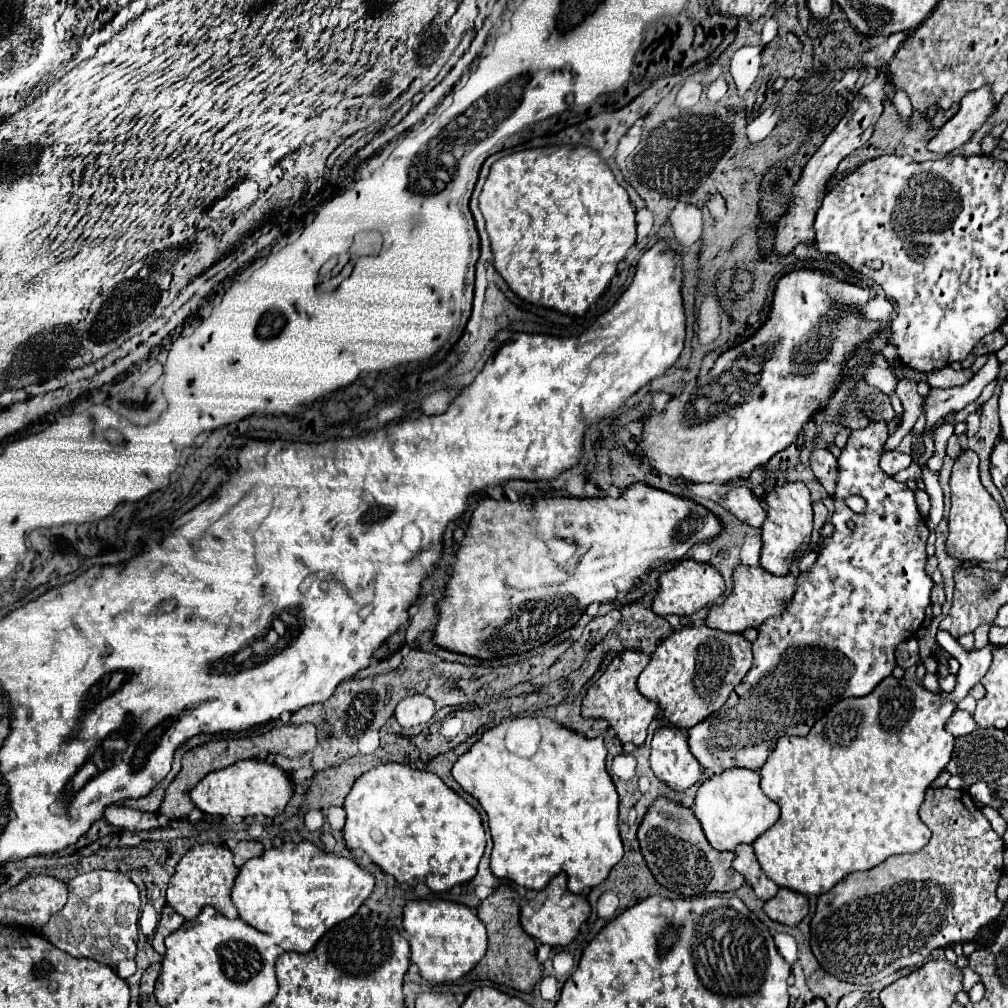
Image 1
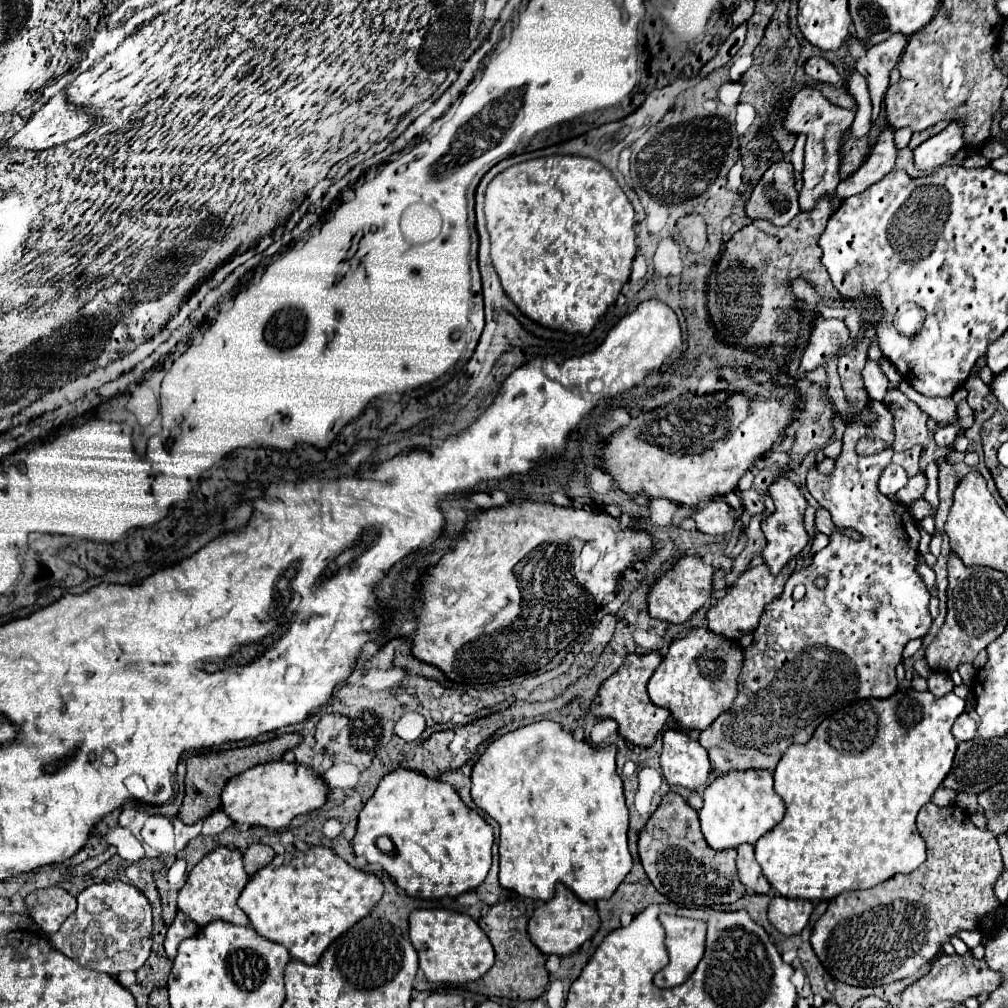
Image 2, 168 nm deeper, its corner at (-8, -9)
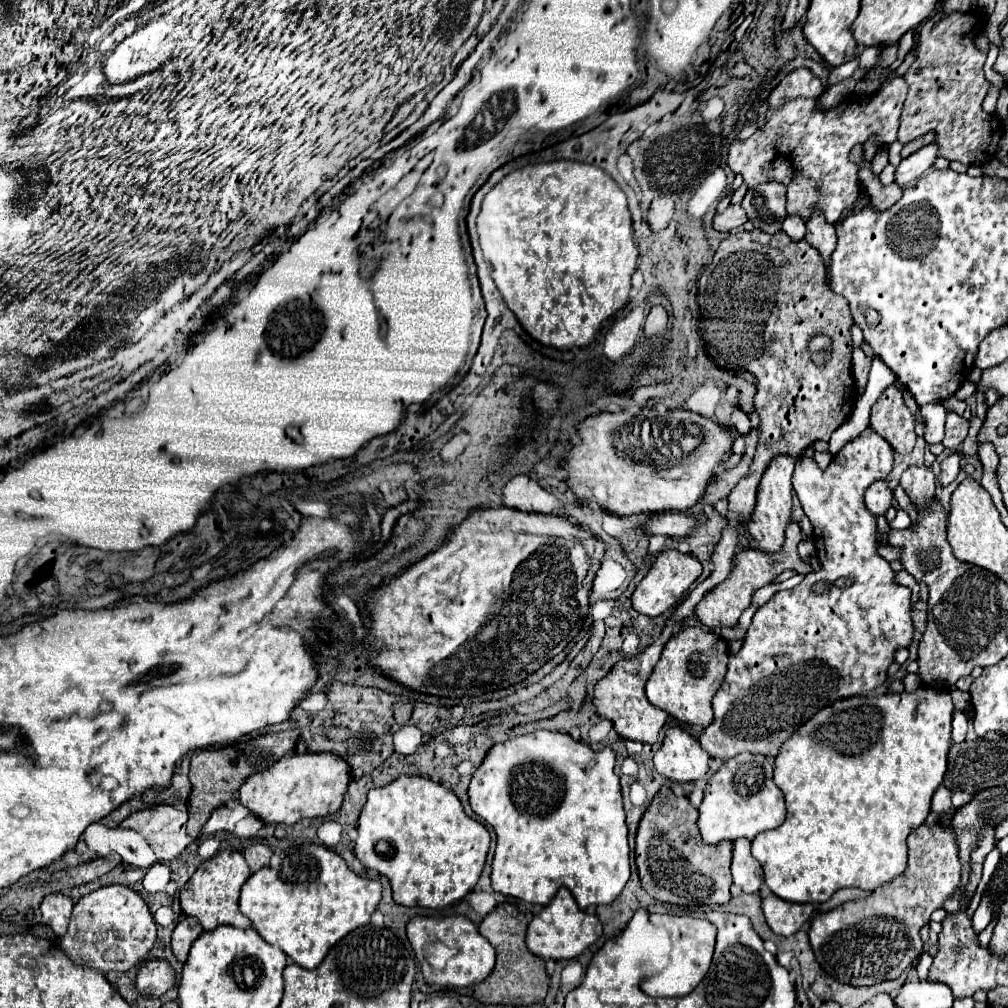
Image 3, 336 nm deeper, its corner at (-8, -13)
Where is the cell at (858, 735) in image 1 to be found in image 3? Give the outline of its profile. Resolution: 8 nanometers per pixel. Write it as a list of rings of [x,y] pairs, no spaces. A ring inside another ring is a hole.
[[[921,686],[915,692],[901,692],[901,694],[879,694],[879,696],[853,696],[847,700],[839,700],[837,704],[831,704],[823,708],[819,714],[815,714],[807,724],[803,724],[795,736],[791,736],[783,746],[779,756],[775,758],[775,784],[785,794],[787,802],[787,818],[785,822],[769,832],[763,832],[755,836],[753,840],[753,856],[763,866],[765,884],[773,894],[787,902],[827,902],[837,890],[841,888],[861,888],[861,890],[875,890],[887,882],[891,882],[895,876],[901,876],[907,870],[907,836],[911,830],[915,830],[929,814],[931,808],[931,796],[943,782],[945,770],[947,770],[947,754],[951,748],[951,716],[953,716],[953,702],[949,692]]]

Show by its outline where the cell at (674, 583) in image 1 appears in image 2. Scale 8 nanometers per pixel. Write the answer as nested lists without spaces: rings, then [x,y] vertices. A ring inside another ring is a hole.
[[[699,556],[679,558],[665,574],[661,574],[647,594],[647,608],[651,618],[665,622],[687,622],[693,612],[697,612],[711,598],[711,576],[713,566],[705,564]]]

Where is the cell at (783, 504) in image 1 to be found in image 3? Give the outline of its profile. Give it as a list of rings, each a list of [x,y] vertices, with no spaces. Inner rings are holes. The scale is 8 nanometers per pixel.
[[[791,456],[775,458],[765,470],[759,490],[757,490],[757,506],[747,526],[749,526],[753,540],[757,542],[757,548],[767,554],[781,552],[785,544],[785,528],[791,522],[791,508],[793,508],[793,488],[791,488],[793,468],[795,468],[795,460]]]

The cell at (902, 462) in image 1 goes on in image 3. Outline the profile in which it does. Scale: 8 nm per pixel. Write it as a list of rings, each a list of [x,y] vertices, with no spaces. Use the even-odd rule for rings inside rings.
[[[877,480],[865,492],[865,506],[877,516],[885,514],[885,510],[891,506],[891,500],[893,500],[893,490],[889,488],[887,480]]]

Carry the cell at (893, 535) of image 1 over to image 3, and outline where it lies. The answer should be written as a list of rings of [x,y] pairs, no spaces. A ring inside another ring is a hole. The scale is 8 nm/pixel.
[[[871,426],[865,428],[855,440],[845,444],[825,470],[821,470],[815,460],[807,456],[797,458],[793,490],[797,492],[801,506],[813,524],[813,538],[817,556],[821,560],[821,570],[807,574],[799,586],[781,590],[767,604],[763,604],[753,616],[743,640],[743,648],[729,656],[725,682],[713,696],[715,718],[699,736],[701,748],[705,748],[711,758],[727,762],[739,752],[775,758],[783,742],[789,740],[795,730],[811,720],[811,716],[815,716],[821,708],[881,686],[887,680],[887,668],[893,662],[895,650],[911,644],[915,632],[911,616],[911,590],[895,582],[895,570],[877,554],[877,516],[871,516],[863,504],[865,490],[875,480],[887,478],[891,466],[893,448]],[[837,578],[851,578],[853,584],[847,588],[833,586],[825,594],[811,592],[811,586],[817,580],[835,582]]]

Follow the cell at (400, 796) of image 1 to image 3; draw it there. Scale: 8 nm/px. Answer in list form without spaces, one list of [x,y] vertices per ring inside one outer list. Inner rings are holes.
[[[399,776],[383,788],[369,790],[367,802],[359,816],[357,832],[353,852],[359,862],[365,868],[373,868],[387,876],[397,904],[423,908],[445,908],[457,900],[463,900],[477,884],[491,844],[487,828],[465,814],[459,798],[443,784],[423,776]]]

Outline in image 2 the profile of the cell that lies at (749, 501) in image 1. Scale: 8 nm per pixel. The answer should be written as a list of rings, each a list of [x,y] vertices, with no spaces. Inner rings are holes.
[[[711,500],[705,506],[697,508],[691,514],[691,520],[695,522],[695,530],[703,534],[723,534],[723,532],[741,530],[737,518],[729,516],[729,506],[721,500]]]

